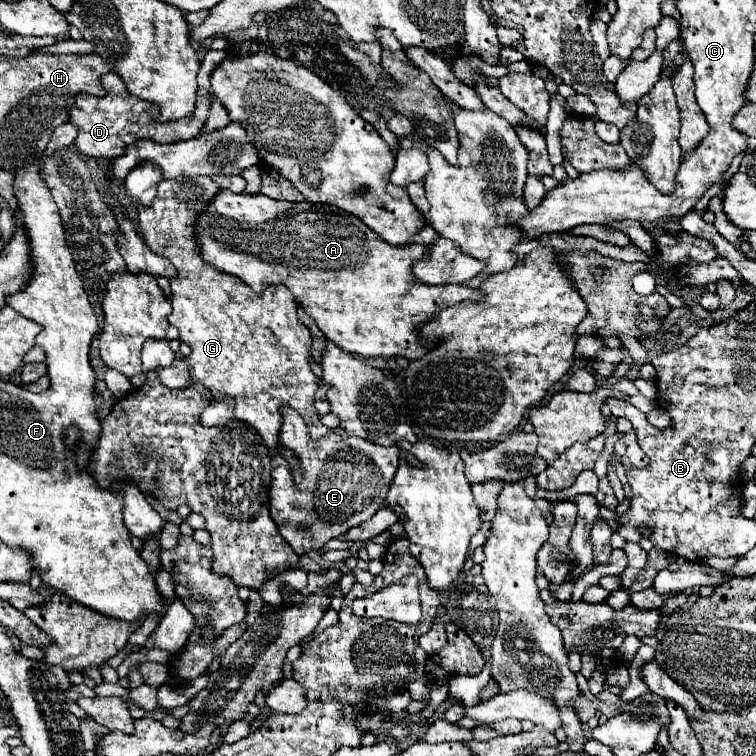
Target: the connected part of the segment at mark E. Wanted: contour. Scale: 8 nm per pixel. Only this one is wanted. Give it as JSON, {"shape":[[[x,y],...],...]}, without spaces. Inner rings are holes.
{"shape":[[[285,407],[281,413],[285,417],[281,427],[281,443],[295,451],[305,473],[301,483],[293,483],[289,463],[275,455],[271,461],[273,479],[269,509],[281,537],[299,557],[309,549],[319,551],[329,539],[339,537],[347,529],[367,521],[383,505],[389,491],[389,477],[395,475],[401,459],[419,467],[419,461],[397,445],[381,447],[367,439],[343,435],[341,431],[331,431],[323,439],[311,441],[307,425],[295,409]]]}

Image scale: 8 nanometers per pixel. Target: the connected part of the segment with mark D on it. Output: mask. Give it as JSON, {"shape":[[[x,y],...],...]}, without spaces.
{"shape":[[[107,73],[101,77],[101,85],[107,91],[105,97],[95,97],[89,93],[79,93],[75,95],[75,105],[69,111],[69,121],[79,127],[79,135],[75,139],[75,147],[81,155],[87,157],[105,157],[105,159],[115,159],[123,153],[123,149],[139,139],[151,139],[155,143],[175,143],[175,141],[187,141],[199,135],[207,113],[209,113],[209,99],[205,97],[205,91],[199,89],[199,99],[197,99],[197,109],[185,119],[179,121],[169,121],[169,123],[159,123],[155,121],[157,117],[157,107],[133,97],[127,93],[123,79],[117,73]]]}

